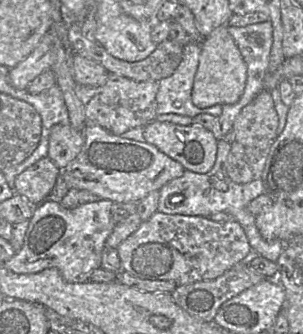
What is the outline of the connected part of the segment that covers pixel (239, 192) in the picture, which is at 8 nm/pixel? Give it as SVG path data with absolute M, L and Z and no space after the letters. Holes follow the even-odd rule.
M221 139L217 144L217 156L215 163L208 173L194 173L185 170L183 175L168 181L159 190L159 202L157 211L165 214L180 214L188 216L204 216L209 217L212 214L223 212L230 215L244 229L251 248L272 262L277 262L279 256L286 248L286 243L280 240L266 241L260 234L256 226L256 216L251 214L247 207L248 204L265 194L265 185L261 179L246 184L238 184L233 182L227 175L225 163L230 151L230 144ZM173 195L183 195L184 200L180 204L175 204L170 197Z

